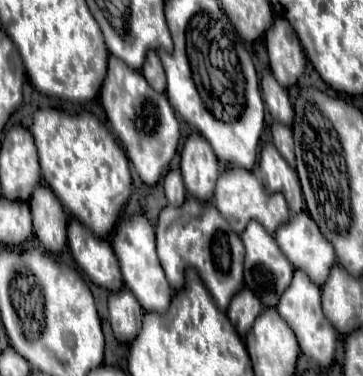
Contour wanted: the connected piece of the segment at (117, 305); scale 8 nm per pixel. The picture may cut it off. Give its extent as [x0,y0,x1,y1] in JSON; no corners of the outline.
[108,289,144,343]

